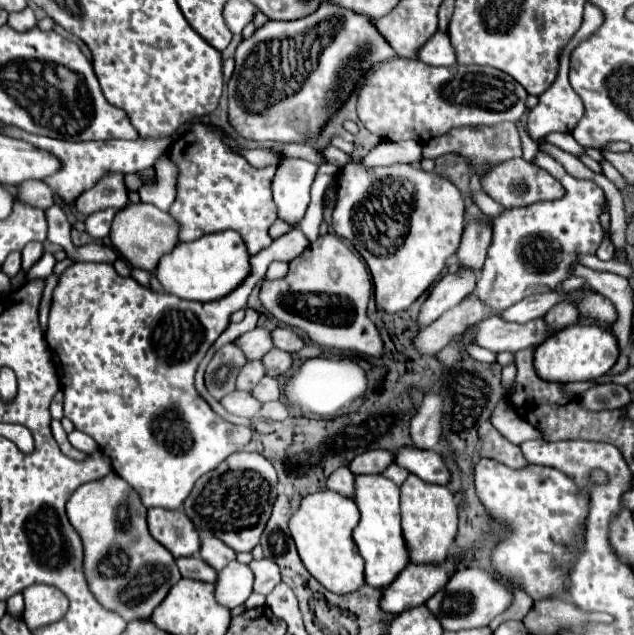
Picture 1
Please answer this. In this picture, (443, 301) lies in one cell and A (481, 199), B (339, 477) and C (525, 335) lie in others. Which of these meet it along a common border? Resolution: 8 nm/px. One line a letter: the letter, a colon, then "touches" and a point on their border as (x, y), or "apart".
A: apart
B: apart
C: apart

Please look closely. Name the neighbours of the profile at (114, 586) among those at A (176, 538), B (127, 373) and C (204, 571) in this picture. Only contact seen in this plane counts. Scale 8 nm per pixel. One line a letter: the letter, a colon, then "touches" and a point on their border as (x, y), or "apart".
A: touches (156, 539)
B: touches (131, 487)
C: touches (178, 568)

